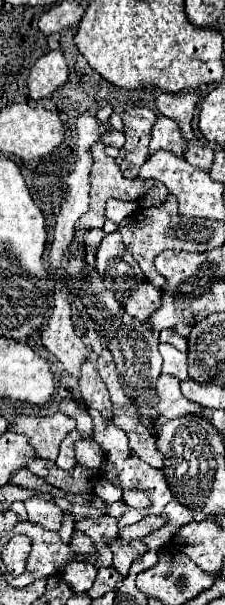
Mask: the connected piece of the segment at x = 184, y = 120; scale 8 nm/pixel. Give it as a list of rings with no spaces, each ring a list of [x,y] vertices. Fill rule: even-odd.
[[[187,91],[187,93],[161,93],[157,97],[157,109],[161,115],[173,119],[179,129],[181,135],[189,141],[193,137],[191,131],[191,119],[195,113],[195,105],[197,105],[197,93],[195,91]]]

